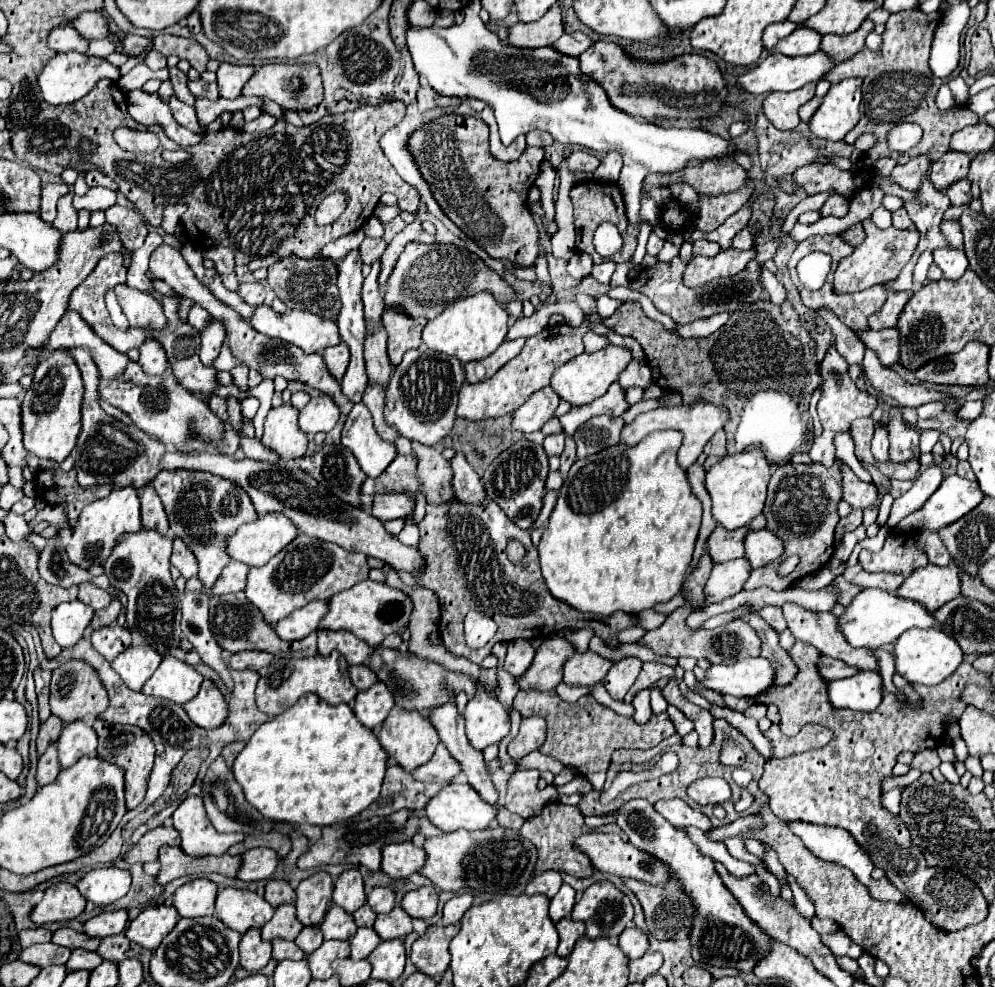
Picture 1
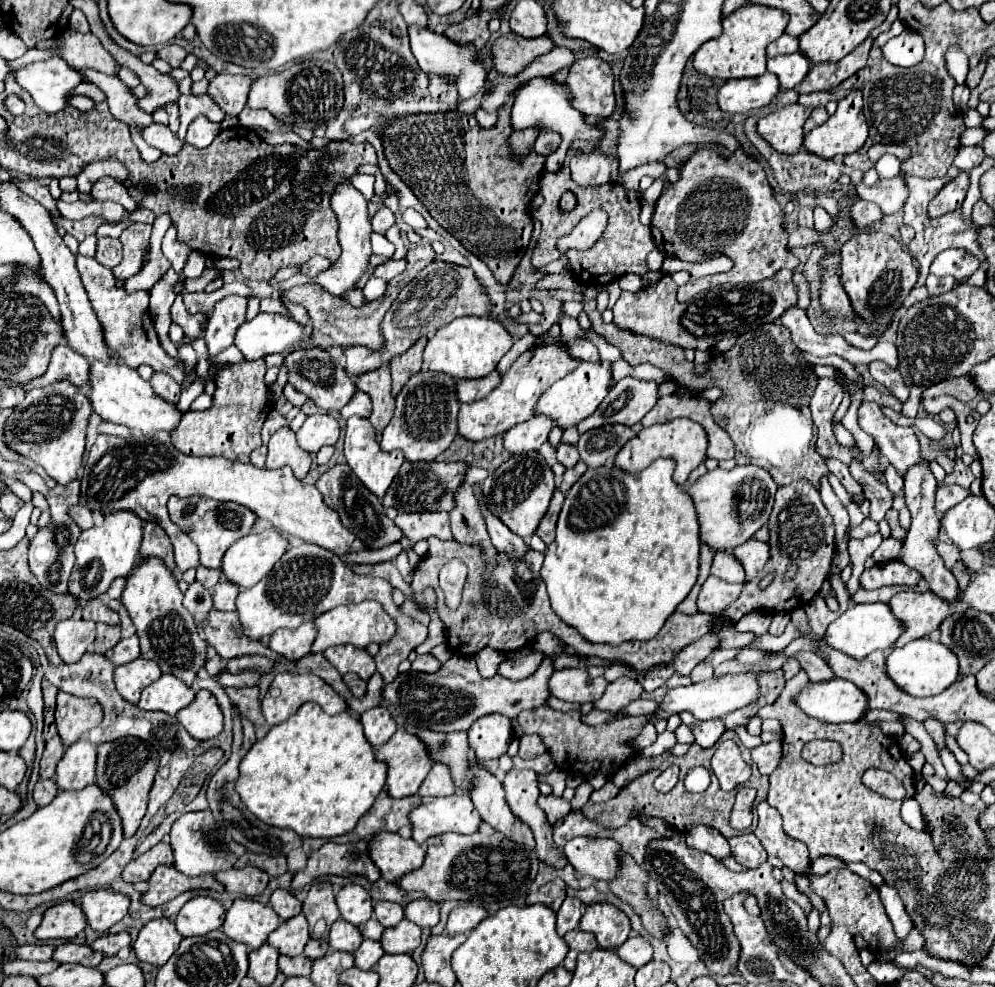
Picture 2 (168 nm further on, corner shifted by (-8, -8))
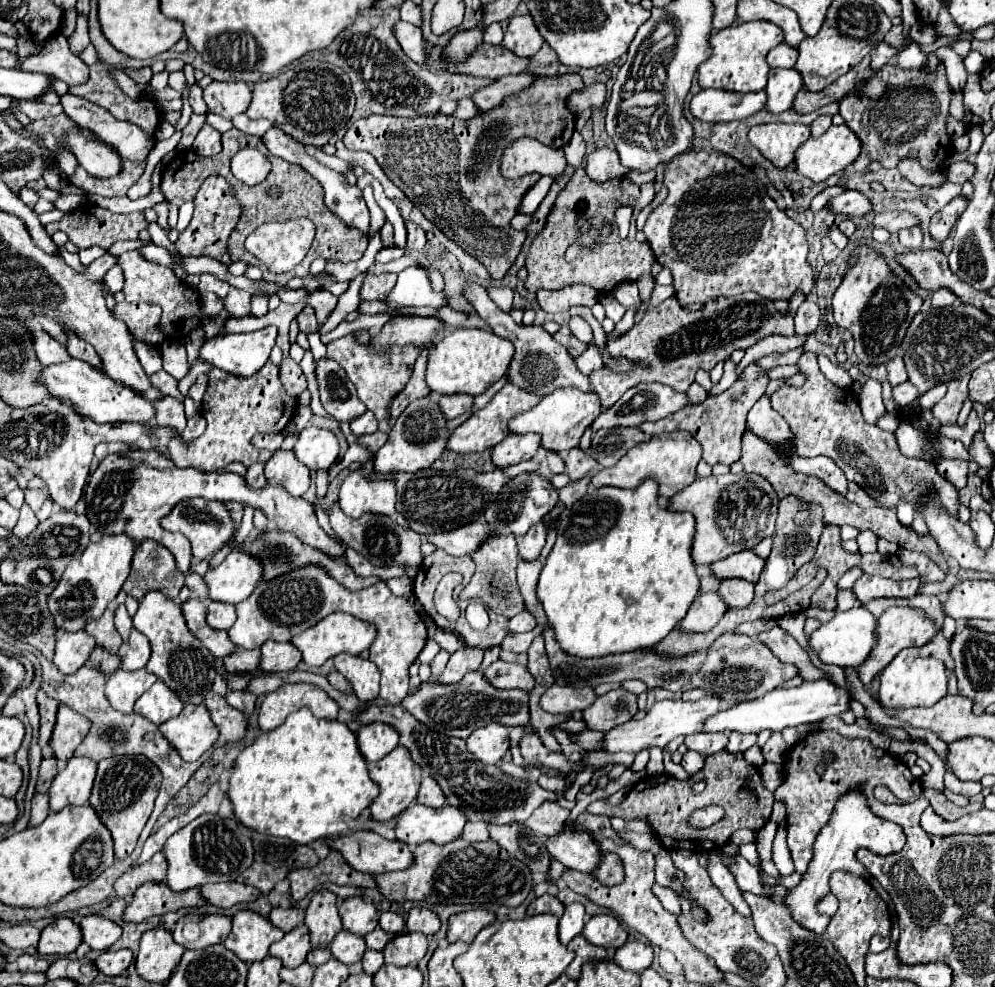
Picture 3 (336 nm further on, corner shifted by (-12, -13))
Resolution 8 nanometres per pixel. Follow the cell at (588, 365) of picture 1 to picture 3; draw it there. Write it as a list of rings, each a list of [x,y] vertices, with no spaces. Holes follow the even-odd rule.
[[[563,387],[545,399],[541,399],[533,409],[515,415],[509,421],[509,431],[515,435],[525,435],[525,433],[537,433],[541,435],[541,447],[547,451],[569,451],[579,445],[579,439],[583,431],[593,423],[593,419],[601,413],[601,403],[599,395],[595,393],[581,393],[575,387]]]

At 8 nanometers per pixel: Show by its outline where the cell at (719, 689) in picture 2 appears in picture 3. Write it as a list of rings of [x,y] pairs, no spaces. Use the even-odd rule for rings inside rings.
[[[707,695],[699,701],[657,701],[645,715],[645,719],[641,721],[627,721],[611,731],[605,733],[603,741],[601,741],[601,749],[607,753],[639,753],[643,749],[649,747],[665,747],[673,737],[679,735],[691,735],[695,733],[695,729],[699,729],[699,721],[703,721],[703,717],[711,717],[711,713],[719,711],[719,699]]]

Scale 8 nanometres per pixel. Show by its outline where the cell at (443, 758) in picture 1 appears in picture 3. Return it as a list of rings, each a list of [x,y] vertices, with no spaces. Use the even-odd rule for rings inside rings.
[[[423,775],[423,781],[421,781],[421,789],[417,793],[417,803],[421,805],[427,805],[427,807],[443,807],[445,805],[445,797],[443,797],[443,791],[439,789],[437,781],[433,777],[427,777]]]

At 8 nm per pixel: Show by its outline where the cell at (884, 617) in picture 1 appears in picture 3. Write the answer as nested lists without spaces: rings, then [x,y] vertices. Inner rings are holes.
[[[853,607],[849,611],[835,611],[833,619],[821,623],[809,637],[809,649],[817,653],[821,663],[839,665],[839,667],[855,667],[867,659],[867,653],[875,645],[875,617],[865,607]]]

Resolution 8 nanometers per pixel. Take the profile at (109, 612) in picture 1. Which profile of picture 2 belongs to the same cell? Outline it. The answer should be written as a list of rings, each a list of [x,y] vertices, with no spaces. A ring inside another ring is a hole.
[[[97,624],[97,638],[95,638],[95,652],[105,654],[111,650],[117,642],[121,640],[121,626],[111,626],[111,624]]]

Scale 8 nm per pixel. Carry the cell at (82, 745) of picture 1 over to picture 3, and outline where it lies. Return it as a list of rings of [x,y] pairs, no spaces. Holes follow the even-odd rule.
[[[73,757],[67,767],[57,773],[53,785],[49,787],[49,807],[51,811],[61,811],[67,805],[85,805],[91,795],[91,785],[95,779],[97,763],[87,757]]]

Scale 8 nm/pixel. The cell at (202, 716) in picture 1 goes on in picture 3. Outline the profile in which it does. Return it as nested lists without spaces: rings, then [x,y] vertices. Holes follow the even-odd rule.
[[[185,705],[175,719],[161,723],[159,731],[183,761],[197,761],[217,741],[217,727],[205,705]]]

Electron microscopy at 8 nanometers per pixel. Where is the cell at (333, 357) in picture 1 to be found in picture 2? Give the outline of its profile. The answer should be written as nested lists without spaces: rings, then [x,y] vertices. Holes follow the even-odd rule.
[[[433,260],[419,272],[419,276],[411,284],[407,284],[399,292],[395,304],[391,304],[391,308],[387,310],[383,322],[383,352],[371,352],[363,346],[349,346],[345,348],[345,370],[351,378],[371,372],[383,362],[389,362],[393,356],[403,354],[419,336],[437,332],[441,326],[449,324],[453,318],[459,316],[489,316],[491,308],[491,298],[471,268],[453,262]]]

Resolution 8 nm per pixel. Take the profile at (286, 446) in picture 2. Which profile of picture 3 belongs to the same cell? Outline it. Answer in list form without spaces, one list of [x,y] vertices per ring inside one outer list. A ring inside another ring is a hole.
[[[275,451],[265,465],[265,479],[269,485],[281,485],[293,497],[309,489],[309,469],[295,461],[293,451]]]

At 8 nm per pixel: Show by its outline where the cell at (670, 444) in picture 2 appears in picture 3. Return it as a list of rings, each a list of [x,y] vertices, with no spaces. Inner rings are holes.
[[[661,433],[657,437],[651,437],[643,445],[637,445],[619,461],[619,465],[613,465],[609,469],[601,469],[591,477],[593,487],[619,487],[619,489],[635,489],[645,479],[655,479],[659,483],[659,497],[671,499],[675,493],[685,489],[695,481],[695,467],[701,461],[701,449],[699,443],[689,433]]]

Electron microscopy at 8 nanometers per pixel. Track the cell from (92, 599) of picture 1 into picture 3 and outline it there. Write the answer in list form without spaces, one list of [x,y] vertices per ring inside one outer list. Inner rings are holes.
[[[109,609],[99,617],[99,621],[87,623],[85,625],[85,631],[91,637],[95,637],[97,645],[103,647],[109,653],[117,653],[119,647],[121,647],[121,643],[123,643],[121,637],[119,637],[119,633],[113,627],[113,611],[109,611]]]

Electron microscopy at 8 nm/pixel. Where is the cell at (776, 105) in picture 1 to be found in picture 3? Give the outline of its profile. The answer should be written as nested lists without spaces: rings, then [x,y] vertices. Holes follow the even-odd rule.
[[[769,123],[769,125],[757,125],[751,129],[749,139],[751,145],[761,151],[765,159],[769,159],[775,167],[789,167],[793,163],[795,151],[801,143],[809,139],[809,127],[807,125],[787,125],[787,123]]]

